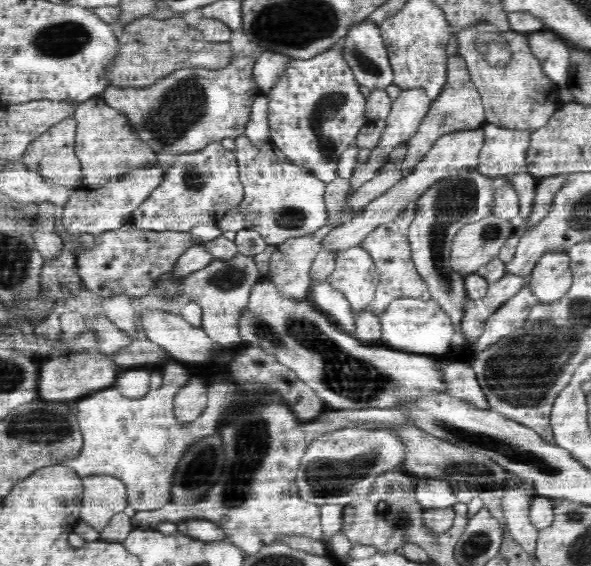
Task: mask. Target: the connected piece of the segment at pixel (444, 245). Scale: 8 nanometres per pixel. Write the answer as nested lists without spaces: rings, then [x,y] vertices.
[[[476,171],[464,173],[447,179],[442,179],[428,187],[417,199],[418,209],[415,218],[408,231],[408,241],[410,241],[411,258],[417,272],[427,283],[431,299],[437,303],[448,315],[449,321],[453,323],[457,331],[457,340],[464,336],[462,326],[464,320],[464,307],[467,307],[469,299],[464,288],[465,277],[458,272],[454,272],[451,263],[450,251],[452,243],[458,231],[462,227],[476,223],[478,220],[493,213],[494,192],[500,185],[498,179],[489,179]]]

